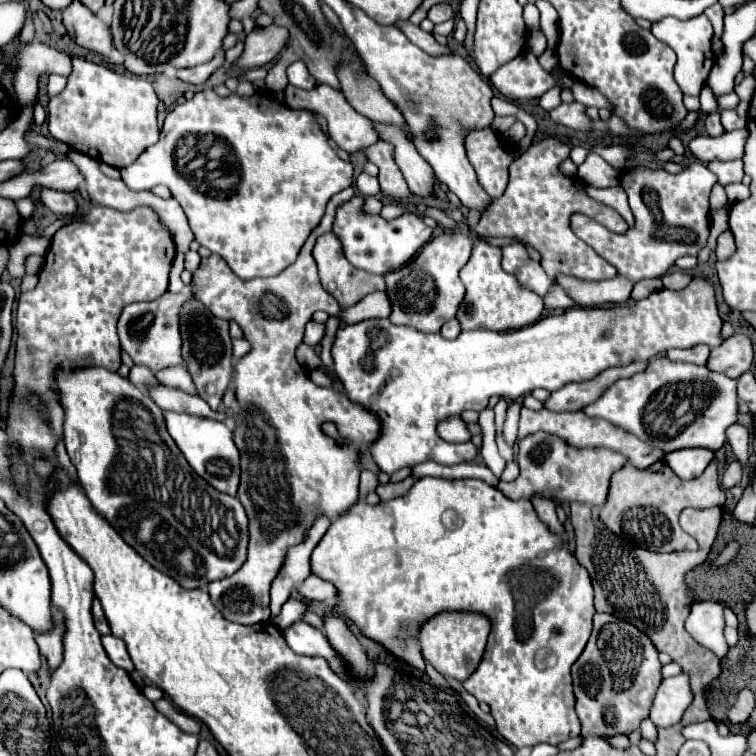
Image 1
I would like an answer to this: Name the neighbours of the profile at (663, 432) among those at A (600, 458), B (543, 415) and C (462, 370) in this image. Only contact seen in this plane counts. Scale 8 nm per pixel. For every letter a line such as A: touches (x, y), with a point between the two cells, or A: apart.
A: apart
B: touches (625, 430)
C: touches (655, 356)

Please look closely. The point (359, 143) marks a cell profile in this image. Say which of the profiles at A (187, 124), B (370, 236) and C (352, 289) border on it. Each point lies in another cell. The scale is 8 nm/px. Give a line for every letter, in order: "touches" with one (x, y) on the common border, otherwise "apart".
A: touches (299, 109)
B: apart
C: apart

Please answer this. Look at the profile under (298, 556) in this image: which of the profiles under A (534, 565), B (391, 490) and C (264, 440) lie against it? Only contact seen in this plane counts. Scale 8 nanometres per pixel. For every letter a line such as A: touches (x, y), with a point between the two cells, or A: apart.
A: touches (315, 547)
B: apart
C: touches (286, 556)

